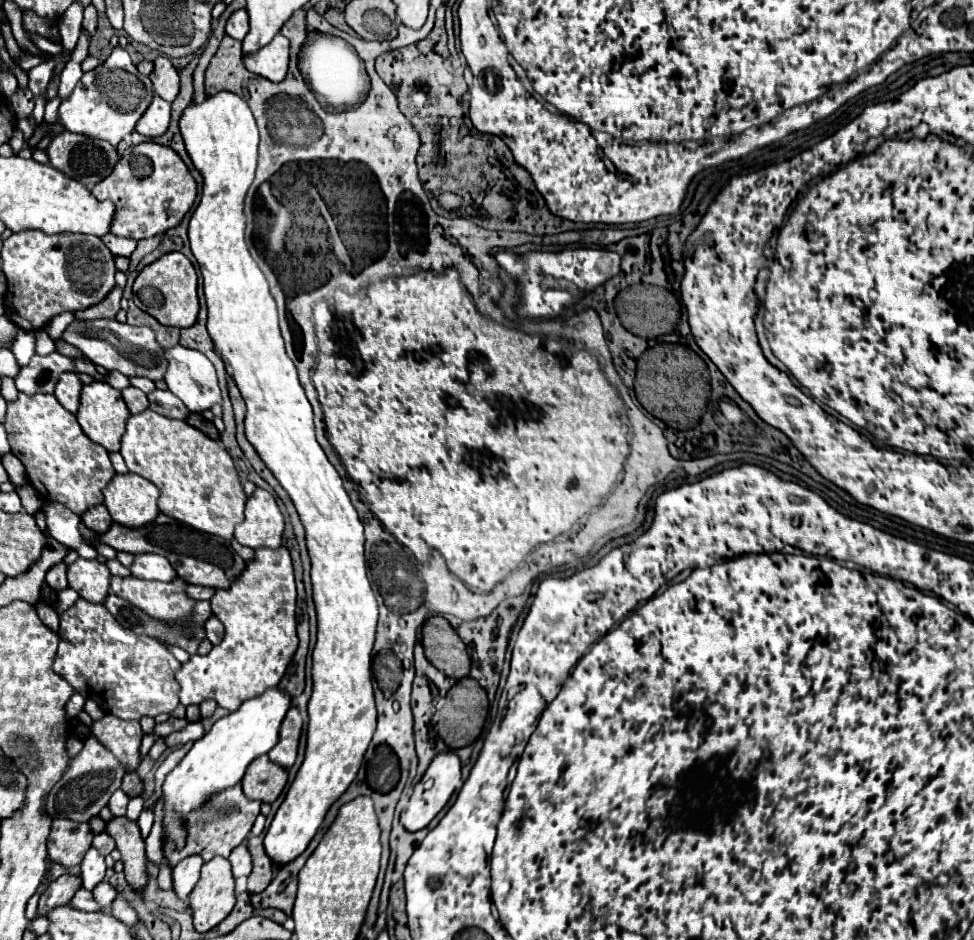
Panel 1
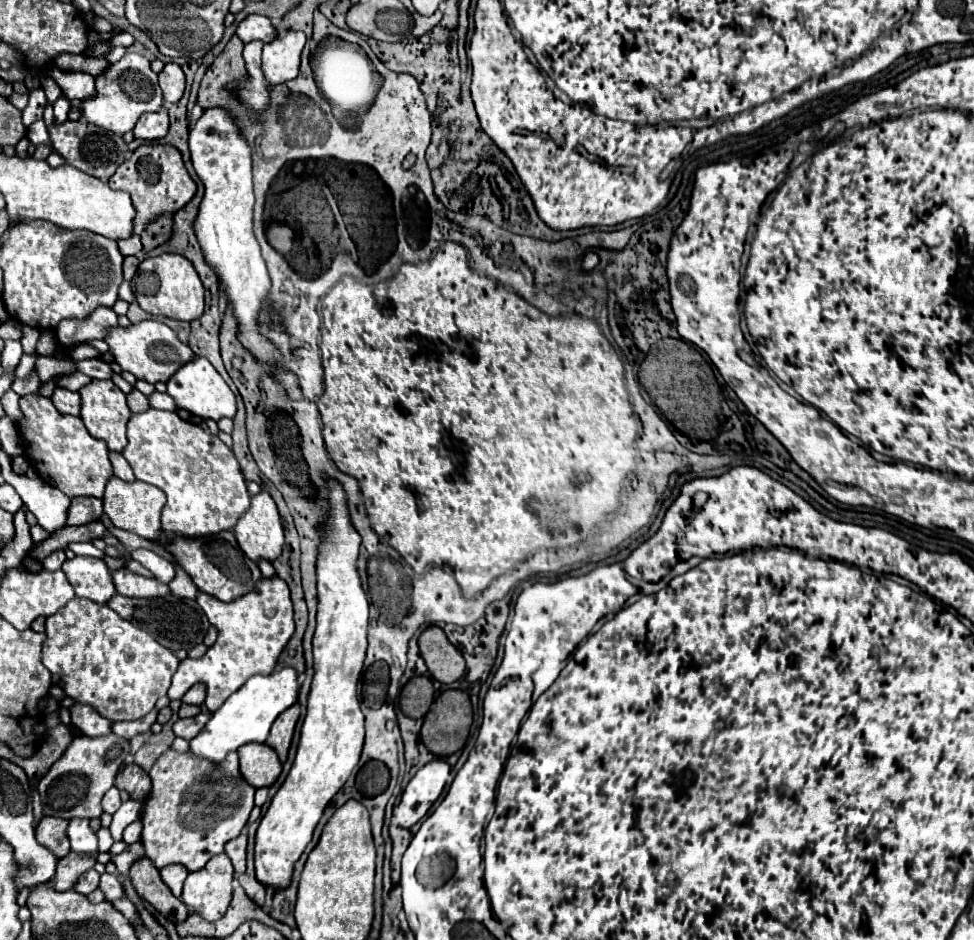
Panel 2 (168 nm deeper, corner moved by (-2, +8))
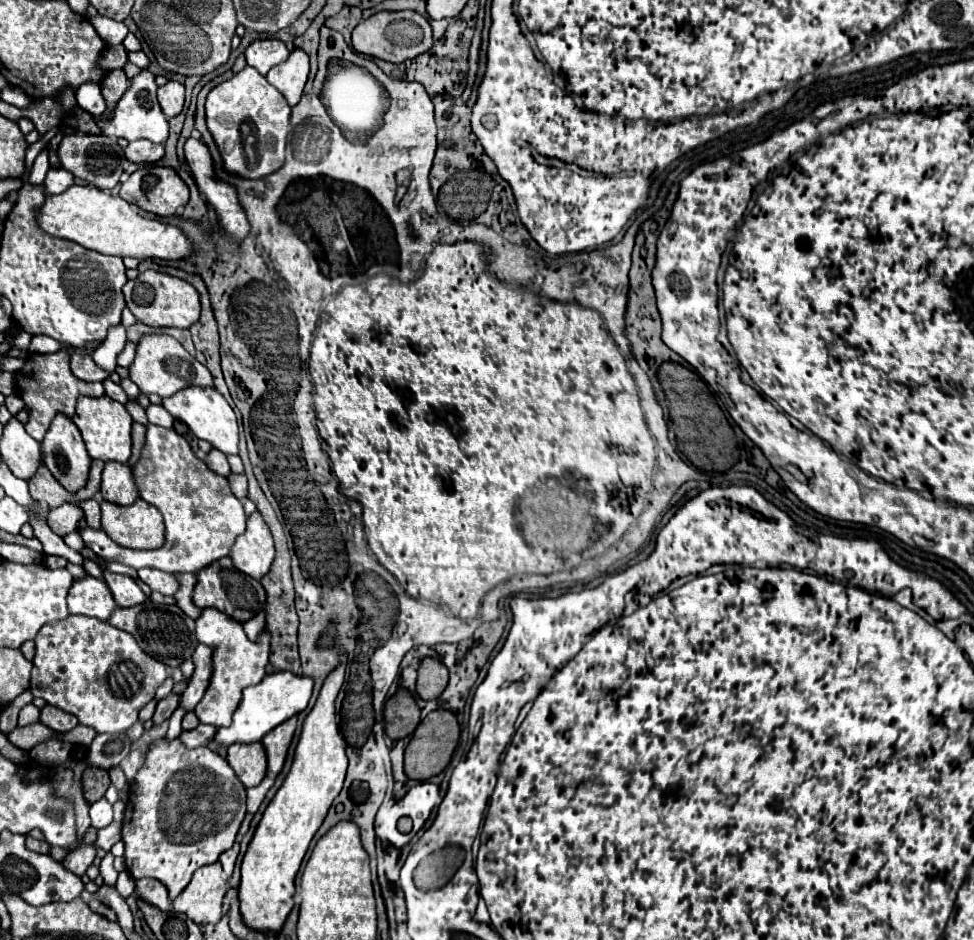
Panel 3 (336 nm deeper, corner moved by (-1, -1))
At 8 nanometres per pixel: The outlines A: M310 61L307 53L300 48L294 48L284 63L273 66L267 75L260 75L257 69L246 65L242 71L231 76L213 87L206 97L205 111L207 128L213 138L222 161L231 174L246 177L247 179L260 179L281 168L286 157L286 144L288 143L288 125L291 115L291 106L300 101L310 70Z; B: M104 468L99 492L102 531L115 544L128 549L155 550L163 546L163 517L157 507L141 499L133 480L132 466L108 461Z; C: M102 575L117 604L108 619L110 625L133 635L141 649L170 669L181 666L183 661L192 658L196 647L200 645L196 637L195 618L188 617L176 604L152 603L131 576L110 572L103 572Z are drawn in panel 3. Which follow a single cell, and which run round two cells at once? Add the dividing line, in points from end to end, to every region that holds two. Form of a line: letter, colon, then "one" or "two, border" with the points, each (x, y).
A: two, border (264, 75), (266, 80), (290, 106)
B: two, border (139, 495), (133, 502), (125, 505), (104, 498), (100, 499)
C: two, border (149, 599), (132, 606), (117, 608)

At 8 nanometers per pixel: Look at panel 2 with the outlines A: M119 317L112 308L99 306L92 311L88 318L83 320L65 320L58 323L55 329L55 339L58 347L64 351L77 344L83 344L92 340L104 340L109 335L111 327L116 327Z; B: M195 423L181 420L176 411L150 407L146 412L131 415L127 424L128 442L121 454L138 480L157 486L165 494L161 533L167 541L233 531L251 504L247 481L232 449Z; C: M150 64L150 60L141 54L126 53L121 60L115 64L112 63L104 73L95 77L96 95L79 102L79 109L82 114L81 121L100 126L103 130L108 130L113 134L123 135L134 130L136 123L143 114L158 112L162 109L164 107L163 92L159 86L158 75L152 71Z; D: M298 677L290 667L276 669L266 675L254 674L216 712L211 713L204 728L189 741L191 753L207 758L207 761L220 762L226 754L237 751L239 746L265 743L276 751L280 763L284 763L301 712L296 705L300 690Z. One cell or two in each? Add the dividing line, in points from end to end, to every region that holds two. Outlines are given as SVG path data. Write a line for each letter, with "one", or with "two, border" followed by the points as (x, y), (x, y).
A: one
B: one
C: one
D: two, border (296, 705), (286, 708), (276, 718), (269, 729), (265, 742)

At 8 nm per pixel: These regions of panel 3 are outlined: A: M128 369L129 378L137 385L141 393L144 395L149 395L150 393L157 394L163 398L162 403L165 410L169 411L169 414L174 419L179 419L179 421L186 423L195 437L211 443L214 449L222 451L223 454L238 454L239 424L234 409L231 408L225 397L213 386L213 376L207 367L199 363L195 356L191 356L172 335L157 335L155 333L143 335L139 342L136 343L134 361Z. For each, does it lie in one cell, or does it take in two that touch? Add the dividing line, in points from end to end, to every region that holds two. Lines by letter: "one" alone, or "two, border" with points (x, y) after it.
A: two, border (212, 386), (185, 386), (163, 398)

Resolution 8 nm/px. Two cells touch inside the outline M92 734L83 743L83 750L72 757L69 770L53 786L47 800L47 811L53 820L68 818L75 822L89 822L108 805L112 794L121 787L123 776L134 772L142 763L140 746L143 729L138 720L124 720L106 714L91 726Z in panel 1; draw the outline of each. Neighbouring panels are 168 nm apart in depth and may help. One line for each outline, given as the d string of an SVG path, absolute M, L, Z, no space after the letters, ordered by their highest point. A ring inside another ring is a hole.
M106 714L91 726L93 736L106 746L127 772L134 772L142 763L140 746L143 729L138 720L124 720Z
M91 735L83 743L83 750L76 757L72 757L69 770L65 771L49 794L47 811L53 820L68 818L75 822L89 822L108 805L110 797L121 787L123 776L127 774L118 758L97 741L96 736Z

